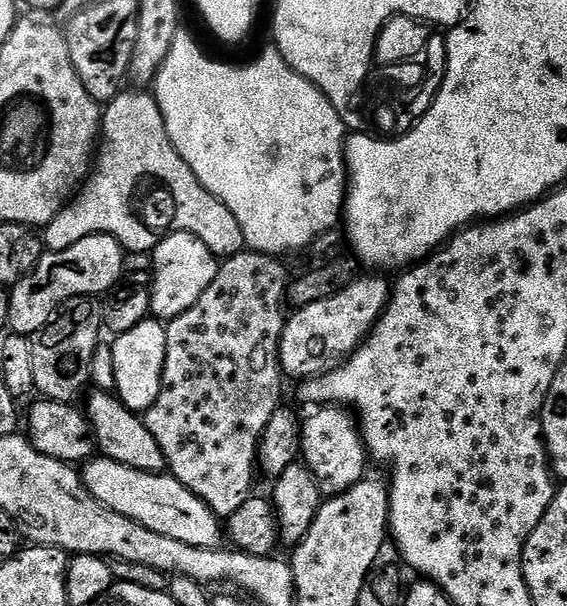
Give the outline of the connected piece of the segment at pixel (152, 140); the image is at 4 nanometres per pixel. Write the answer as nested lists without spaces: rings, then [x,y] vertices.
[[[124,91],[112,101],[106,102],[101,113],[101,144],[97,149],[97,164],[92,168],[81,188],[63,206],[63,210],[42,230],[44,250],[56,253],[81,243],[81,239],[93,235],[109,235],[117,239],[128,253],[151,253],[170,233],[192,233],[213,255],[226,259],[247,249],[241,223],[233,219],[229,207],[212,193],[205,191],[193,175],[189,163],[177,155],[169,135],[165,131],[165,119],[154,96],[147,91]]]

